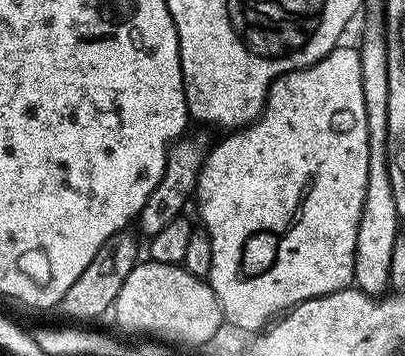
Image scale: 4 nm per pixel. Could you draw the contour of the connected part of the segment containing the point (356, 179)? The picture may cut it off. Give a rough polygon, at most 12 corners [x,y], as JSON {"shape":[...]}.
{"shape":[[356,45],[201,165],[207,281],[260,331],[354,281]]}

